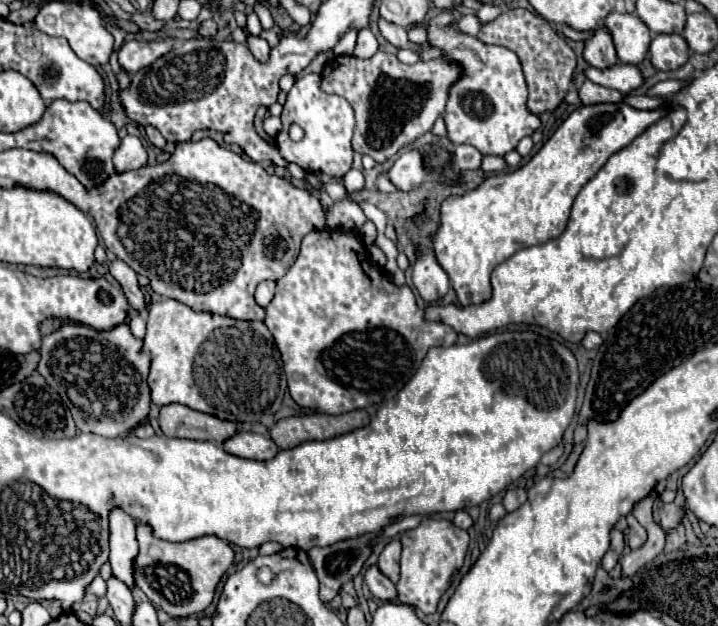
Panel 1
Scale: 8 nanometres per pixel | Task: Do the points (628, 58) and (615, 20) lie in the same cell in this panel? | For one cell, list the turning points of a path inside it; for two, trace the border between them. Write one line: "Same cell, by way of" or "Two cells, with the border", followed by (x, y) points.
Same cell, by way of (624, 27)

